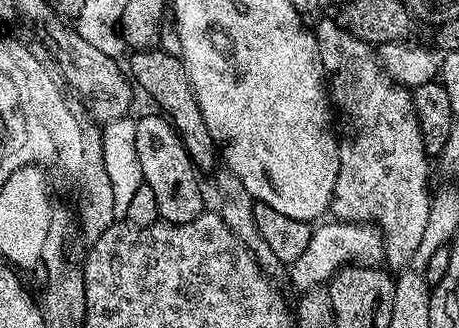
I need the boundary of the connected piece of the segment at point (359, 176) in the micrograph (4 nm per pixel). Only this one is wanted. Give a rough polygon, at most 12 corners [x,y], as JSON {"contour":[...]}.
{"contour":[[333,17],[313,32],[340,127],[329,213],[400,271],[430,166],[414,99]]}

